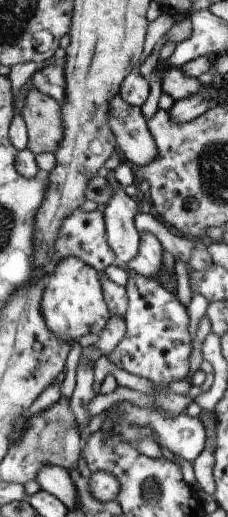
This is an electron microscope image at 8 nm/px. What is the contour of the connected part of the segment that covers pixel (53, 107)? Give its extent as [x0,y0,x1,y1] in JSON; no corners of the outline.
[21,85,65,156]

